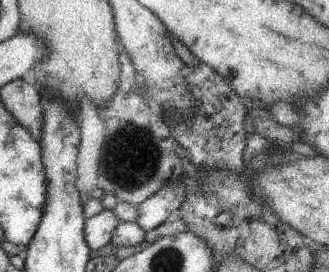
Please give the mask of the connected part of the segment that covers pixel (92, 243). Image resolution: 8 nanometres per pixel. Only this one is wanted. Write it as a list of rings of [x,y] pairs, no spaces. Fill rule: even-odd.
[[[103,209],[99,214],[85,221],[83,236],[91,250],[101,250],[111,242],[113,230],[121,224],[121,220],[113,214],[113,210]]]

